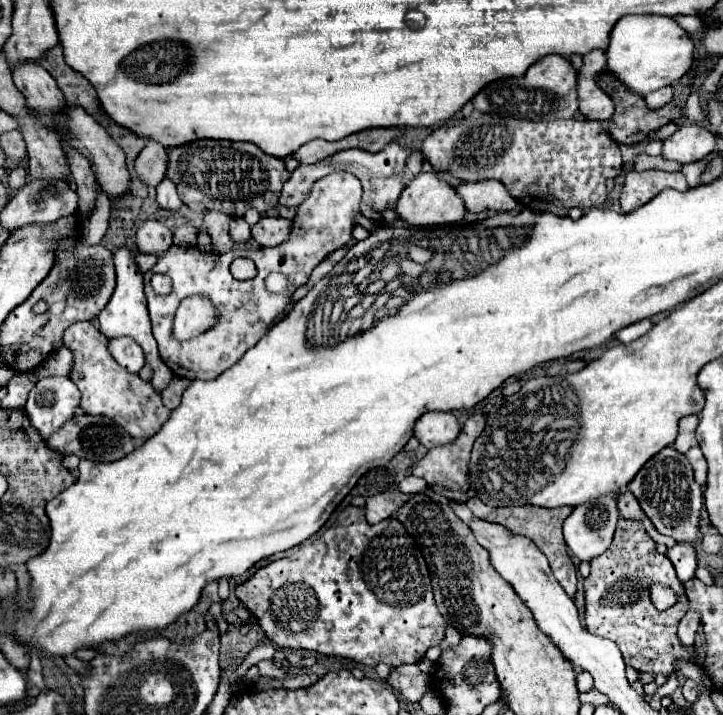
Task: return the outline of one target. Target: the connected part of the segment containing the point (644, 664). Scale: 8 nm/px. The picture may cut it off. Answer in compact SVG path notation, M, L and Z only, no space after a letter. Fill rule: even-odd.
M620 519L618 521L616 533L614 533L614 541L608 547L608 551L604 551L602 555L598 555L598 557L594 557L590 561L590 575L588 575L588 579L584 579L584 593L586 593L586 629L590 633L594 633L594 635L612 639L620 647L626 665L632 665L636 671L672 673L676 659L690 659L690 661L694 661L694 653L690 649L684 649L678 643L678 637L676 637L678 621L688 611L688 597L686 597L684 587L680 585L678 577L676 577L672 561L666 555L660 555L656 551L656 543L648 537L648 533L644 531L642 523L630 521L630 519ZM654 583L666 585L674 593L678 593L678 601L670 609L658 611L654 607L654 603L650 599L650 587Z

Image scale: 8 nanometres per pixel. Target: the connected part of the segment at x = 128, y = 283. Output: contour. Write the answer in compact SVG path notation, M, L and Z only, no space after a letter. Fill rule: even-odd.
M118 249L114 253L114 263L116 263L116 289L112 299L108 301L108 305L102 309L102 313L98 315L100 321L100 333L106 335L108 339L118 339L118 337L132 337L142 349L144 349L146 365L152 367L152 379L150 383L154 385L154 389L164 391L170 381L172 381L172 371L160 361L158 349L156 349L156 341L150 329L150 319L148 319L148 309L146 309L146 297L144 297L144 285L142 285L142 273L138 271L134 257L128 253L128 249Z

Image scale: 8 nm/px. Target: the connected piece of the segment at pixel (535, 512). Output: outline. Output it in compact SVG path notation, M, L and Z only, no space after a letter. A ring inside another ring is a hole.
M478 497L466 501L468 509L484 519L484 521L490 521L490 523L498 523L498 525L504 525L508 531L516 533L516 535L524 535L528 537L530 541L534 541L534 545L548 557L548 563L552 567L552 573L554 577L558 579L558 583L562 585L562 589L566 591L566 595L570 599L576 597L576 567L574 563L570 561L568 553L566 553L566 543L564 543L564 537L562 537L562 523L564 519L570 515L570 507L556 507L556 509L546 509L546 507L534 507L534 505L526 505L526 507L488 507L484 505Z

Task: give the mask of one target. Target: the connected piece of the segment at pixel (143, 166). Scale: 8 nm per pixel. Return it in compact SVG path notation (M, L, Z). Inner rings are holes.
M148 141L148 145L140 151L136 159L138 177L150 187L158 185L166 175L166 165L168 165L166 157L168 151L162 145L158 145L158 141Z

